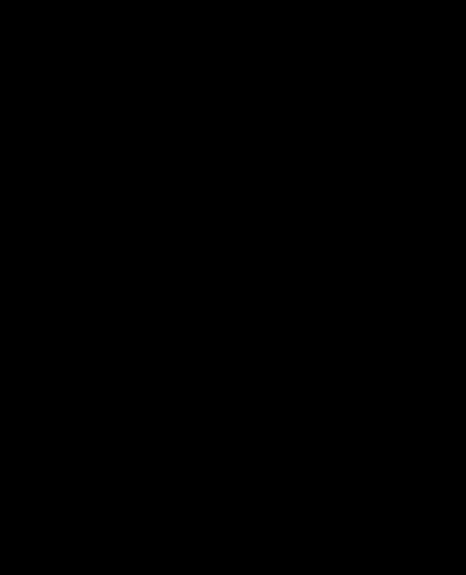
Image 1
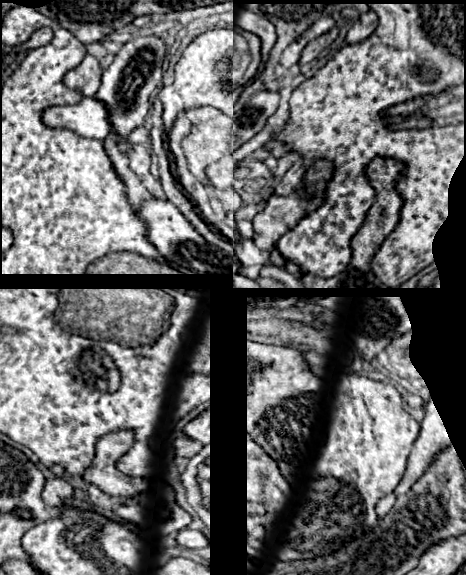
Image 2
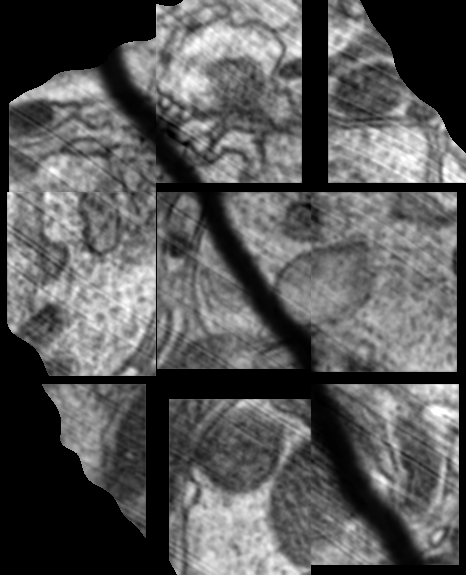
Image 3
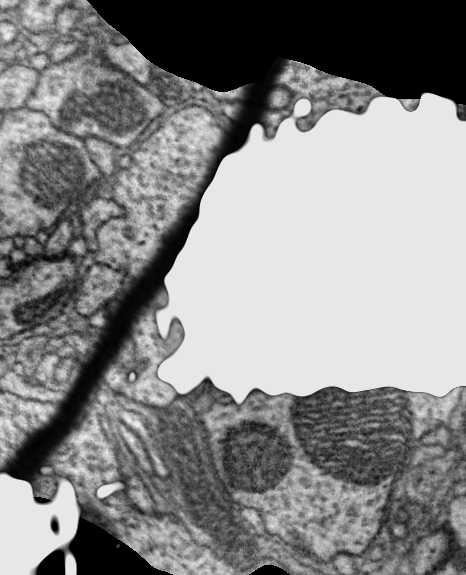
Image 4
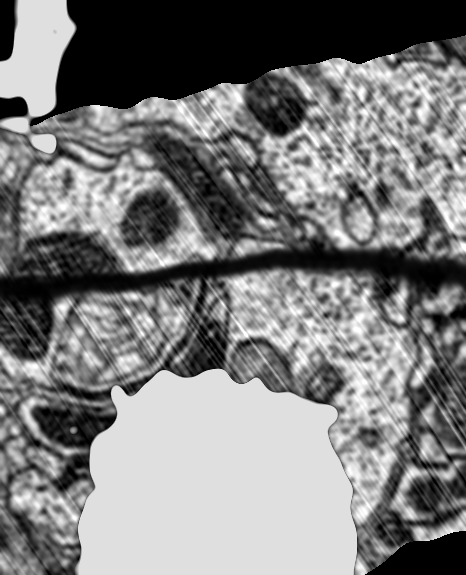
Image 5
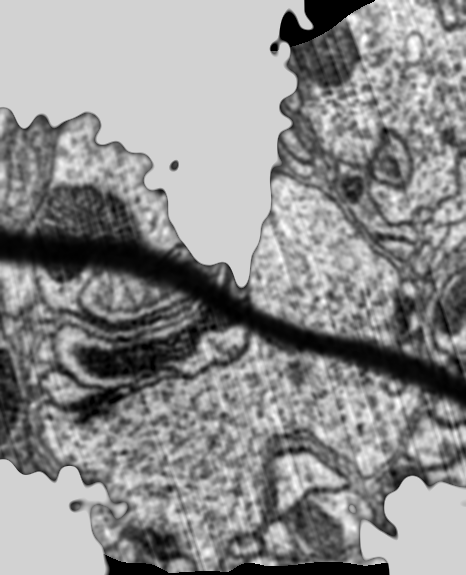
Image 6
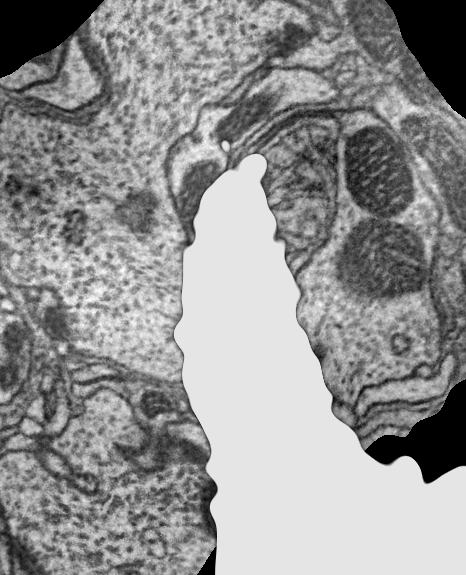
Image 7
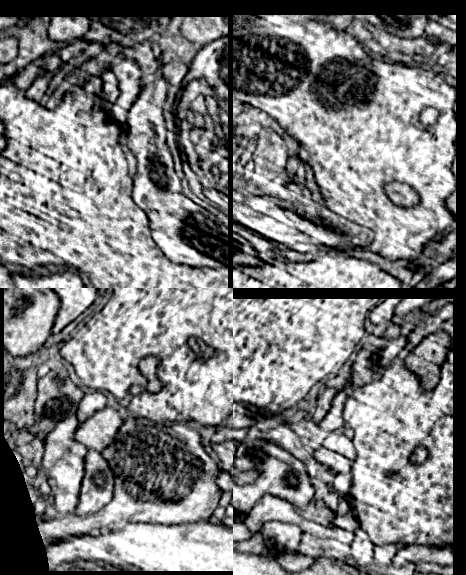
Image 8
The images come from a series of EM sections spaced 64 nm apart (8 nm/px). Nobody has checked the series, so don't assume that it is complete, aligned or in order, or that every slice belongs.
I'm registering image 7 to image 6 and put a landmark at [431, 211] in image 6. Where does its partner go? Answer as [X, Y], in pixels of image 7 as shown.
[72, 417]

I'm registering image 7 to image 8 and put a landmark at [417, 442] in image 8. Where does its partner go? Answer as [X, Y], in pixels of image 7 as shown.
[96, 476]

